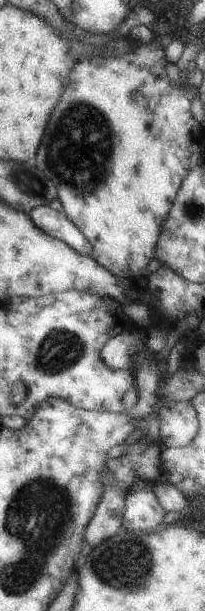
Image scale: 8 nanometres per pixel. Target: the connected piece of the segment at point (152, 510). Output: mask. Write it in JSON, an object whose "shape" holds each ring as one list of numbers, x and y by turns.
{"shape":[[153,491,127,493,122,527,127,531,152,531,162,526,165,511,158,505]]}

